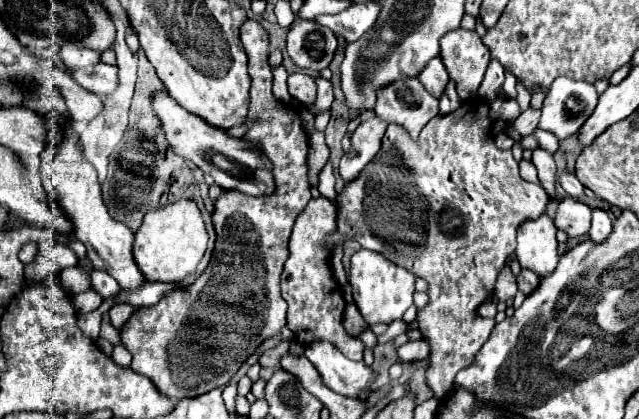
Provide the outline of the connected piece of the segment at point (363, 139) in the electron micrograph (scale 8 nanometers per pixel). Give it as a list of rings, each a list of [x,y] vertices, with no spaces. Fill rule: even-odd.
[[[377,115],[363,117],[359,127],[351,135],[351,151],[341,157],[337,167],[337,173],[345,181],[351,181],[351,177],[357,177],[361,169],[377,155],[385,129],[387,129],[387,123],[379,121]]]

